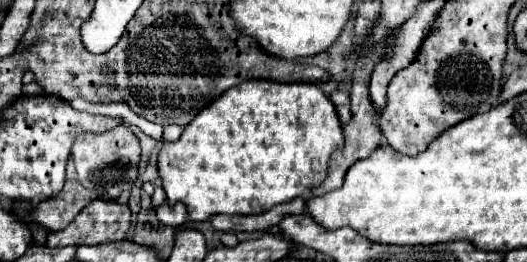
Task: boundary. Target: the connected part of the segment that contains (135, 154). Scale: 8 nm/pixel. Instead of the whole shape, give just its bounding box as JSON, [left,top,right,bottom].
[29,125,141,231]

